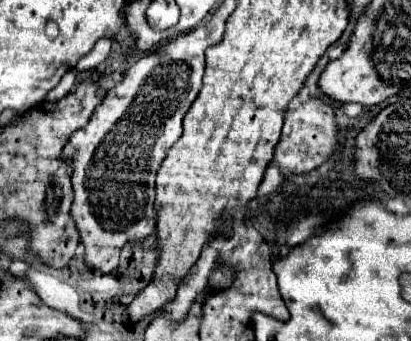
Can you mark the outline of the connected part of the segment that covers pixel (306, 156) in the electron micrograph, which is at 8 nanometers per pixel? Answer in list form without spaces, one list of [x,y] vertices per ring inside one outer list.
[[[302,89],[302,93],[294,97],[288,113],[285,113],[282,137],[274,153],[274,159],[280,165],[280,173],[282,175],[308,173],[316,169],[320,163],[324,163],[332,155],[336,147],[336,133],[338,129],[336,129],[334,109],[320,99],[308,97],[306,91]]]

